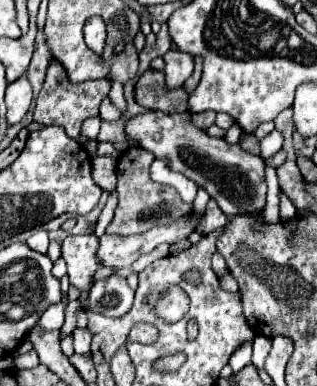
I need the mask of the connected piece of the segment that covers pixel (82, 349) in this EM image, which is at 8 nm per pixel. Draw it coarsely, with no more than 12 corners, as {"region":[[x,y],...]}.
{"region":[[76,328],[72,334],[74,350],[90,354],[92,334],[88,328]]}

